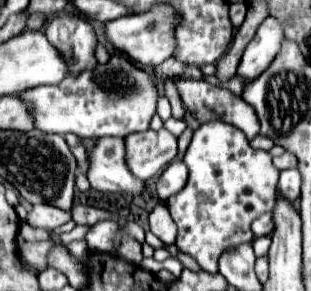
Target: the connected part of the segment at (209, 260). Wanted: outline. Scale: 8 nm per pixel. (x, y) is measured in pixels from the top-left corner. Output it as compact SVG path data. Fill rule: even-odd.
M224 121L206 123L194 131L192 143L184 155L184 163L188 167L188 183L182 191L166 201L166 207L174 223L178 225L176 247L194 257L204 271L216 273L218 257L222 255L222 251L252 241L254 235L250 231L250 223L276 205L276 179L280 171L272 165L272 157L268 155L268 151L252 149L246 135Z

